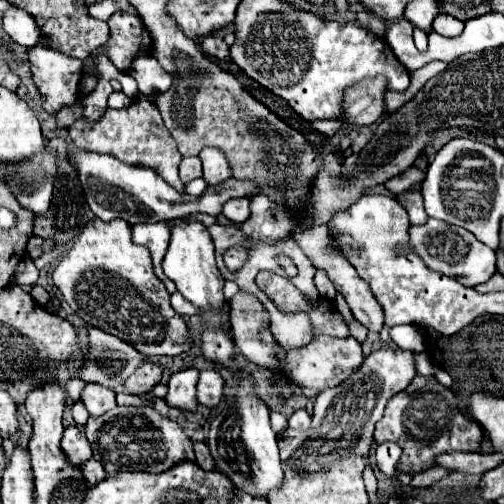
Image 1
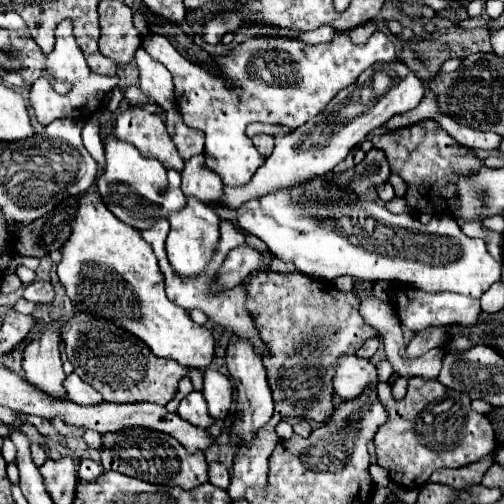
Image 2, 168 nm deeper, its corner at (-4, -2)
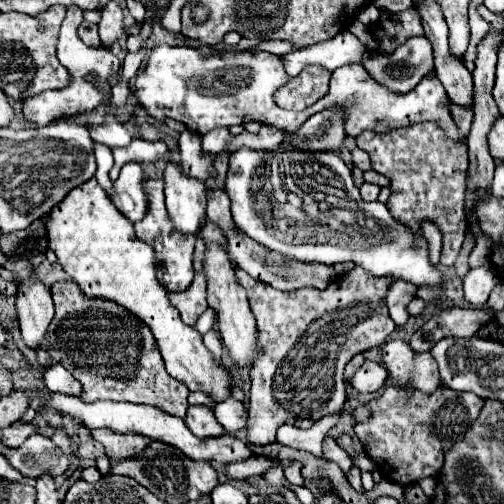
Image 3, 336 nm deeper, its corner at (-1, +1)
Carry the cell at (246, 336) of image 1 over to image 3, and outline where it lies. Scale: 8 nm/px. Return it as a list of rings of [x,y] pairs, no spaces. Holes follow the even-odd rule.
[[[365,362],[357,372],[355,376],[351,378],[351,388],[361,392],[361,394],[367,394],[367,392],[377,392],[381,390],[385,384],[387,384],[387,370],[377,364],[377,362]]]

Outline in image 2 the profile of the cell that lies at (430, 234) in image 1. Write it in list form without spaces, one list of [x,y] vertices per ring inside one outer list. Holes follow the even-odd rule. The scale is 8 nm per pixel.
[[[312,179],[298,187],[246,201],[236,213],[238,225],[244,231],[260,237],[276,257],[292,261],[298,271],[308,277],[330,281],[340,275],[350,275],[370,283],[392,281],[414,285],[424,291],[454,291],[474,299],[480,299],[480,295],[500,279],[500,263],[494,261],[492,255],[486,251],[486,243],[482,239],[466,237],[448,213],[434,215],[428,225],[422,225],[416,217],[408,213],[394,215],[388,209],[376,205],[372,199],[364,199],[338,187],[326,185],[324,179]],[[442,257],[448,257],[448,263],[444,263]]]

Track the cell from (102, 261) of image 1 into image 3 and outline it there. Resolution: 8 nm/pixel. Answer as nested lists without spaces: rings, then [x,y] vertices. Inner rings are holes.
[[[95,178],[69,192],[69,196],[49,212],[49,248],[57,254],[59,264],[71,280],[79,284],[85,296],[115,300],[151,328],[169,376],[183,382],[189,392],[205,392],[215,402],[231,394],[231,374],[215,362],[203,344],[203,336],[193,326],[183,324],[167,298],[167,290],[159,284],[153,248],[137,240],[133,224],[113,206]]]

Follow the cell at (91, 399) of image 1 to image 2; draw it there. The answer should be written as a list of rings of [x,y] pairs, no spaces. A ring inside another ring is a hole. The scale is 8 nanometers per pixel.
[[[76,373],[66,377],[64,387],[68,391],[68,399],[80,407],[88,407],[88,405],[96,405],[96,403],[104,401],[102,395],[94,387],[90,387],[88,383],[84,383]]]

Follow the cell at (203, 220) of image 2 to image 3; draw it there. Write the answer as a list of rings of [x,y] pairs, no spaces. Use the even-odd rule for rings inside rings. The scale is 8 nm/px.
[[[167,162],[163,170],[165,202],[175,228],[183,234],[195,234],[207,208],[207,190],[197,178],[181,172],[177,162]]]

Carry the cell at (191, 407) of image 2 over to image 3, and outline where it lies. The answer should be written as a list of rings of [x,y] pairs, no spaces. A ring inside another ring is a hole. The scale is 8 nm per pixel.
[[[189,406],[185,424],[197,438],[217,438],[225,434],[213,412],[205,406]]]

